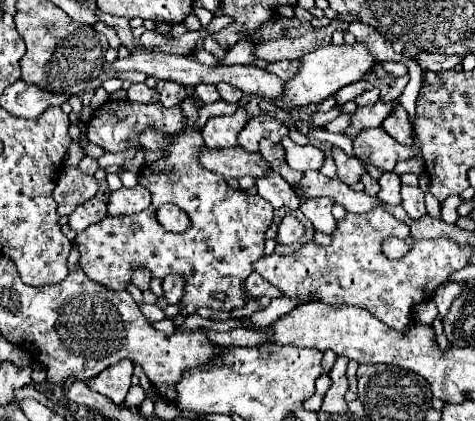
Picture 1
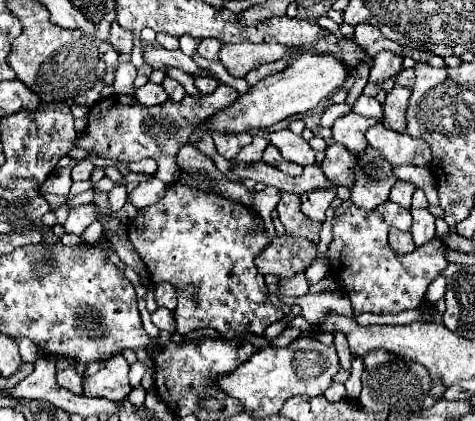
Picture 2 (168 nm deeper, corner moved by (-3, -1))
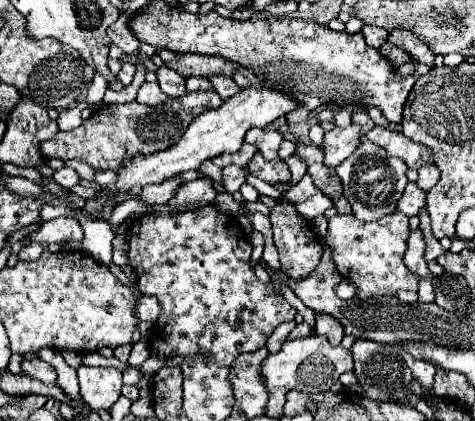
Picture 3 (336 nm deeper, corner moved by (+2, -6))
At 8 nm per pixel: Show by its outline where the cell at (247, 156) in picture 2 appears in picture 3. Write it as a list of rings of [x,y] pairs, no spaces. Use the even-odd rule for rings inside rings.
[[[235,165],[223,167],[223,185],[225,185],[227,193],[239,191],[239,187],[247,181],[247,175],[249,175],[247,167],[245,169],[243,167],[235,167]]]

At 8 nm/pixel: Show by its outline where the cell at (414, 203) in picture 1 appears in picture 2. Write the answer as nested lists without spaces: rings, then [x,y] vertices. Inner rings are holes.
[[[420,208],[420,210],[410,210],[414,224],[412,224],[412,240],[416,246],[424,246],[426,242],[430,242],[434,238],[434,216],[428,212],[428,208]]]

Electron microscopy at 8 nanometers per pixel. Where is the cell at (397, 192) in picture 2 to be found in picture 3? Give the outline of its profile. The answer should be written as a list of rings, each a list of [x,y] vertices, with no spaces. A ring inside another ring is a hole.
[[[409,183],[397,203],[397,209],[403,211],[407,217],[413,217],[419,213],[423,205],[425,205],[425,193],[415,183]]]

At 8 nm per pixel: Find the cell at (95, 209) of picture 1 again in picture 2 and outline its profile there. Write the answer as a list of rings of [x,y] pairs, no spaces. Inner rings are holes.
[[[84,204],[84,206],[78,206],[78,208],[72,208],[66,222],[62,224],[64,232],[68,234],[82,234],[94,220],[96,220],[96,204]]]

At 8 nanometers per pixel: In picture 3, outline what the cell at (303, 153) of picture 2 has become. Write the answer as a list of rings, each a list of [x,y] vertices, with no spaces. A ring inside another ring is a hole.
[[[251,129],[251,131],[245,135],[245,141],[251,143],[251,145],[255,145],[265,159],[271,159],[271,161],[279,159],[277,151],[279,151],[279,147],[281,147],[281,143],[283,143],[283,135],[281,135],[279,131]]]

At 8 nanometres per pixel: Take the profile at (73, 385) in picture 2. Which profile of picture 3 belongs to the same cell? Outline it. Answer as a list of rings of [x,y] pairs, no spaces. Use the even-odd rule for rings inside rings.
[[[23,359],[23,373],[39,379],[45,385],[55,385],[57,383],[55,367],[51,367],[51,363],[45,363],[41,359],[33,359],[33,361]]]

